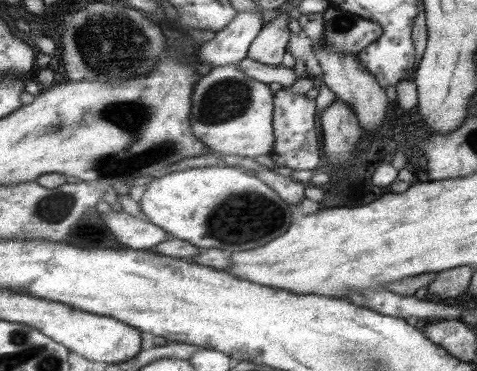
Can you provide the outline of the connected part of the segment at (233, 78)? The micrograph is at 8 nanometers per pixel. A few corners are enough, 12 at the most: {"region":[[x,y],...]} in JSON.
{"region":[[236,63],[190,95],[191,133],[212,153],[269,155],[267,84]]}

